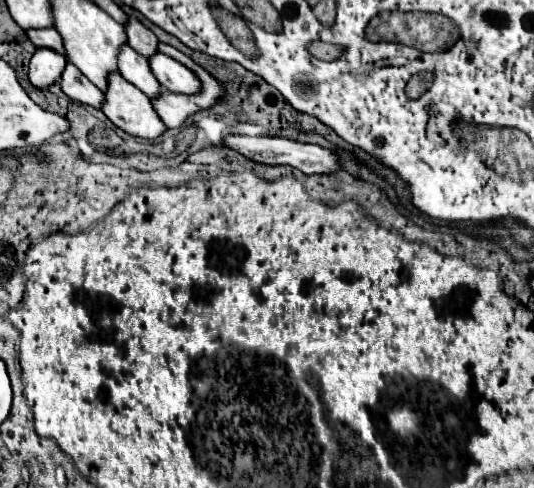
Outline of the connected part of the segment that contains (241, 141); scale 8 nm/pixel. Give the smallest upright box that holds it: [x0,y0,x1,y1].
[225,135,339,175]

